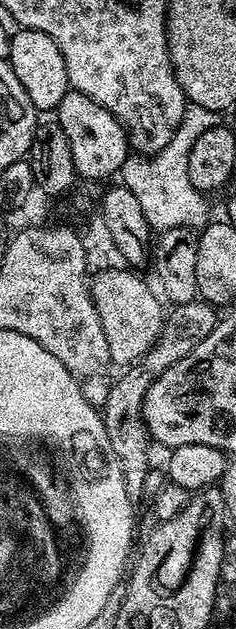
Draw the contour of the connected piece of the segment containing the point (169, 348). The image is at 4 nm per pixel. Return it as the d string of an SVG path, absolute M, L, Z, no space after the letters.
M199 298L188 304L175 305L167 313L154 346L139 362L125 371L128 373L121 380L119 377L113 383L110 394L102 406L106 434L110 438L111 448L114 449L114 458L118 458L122 478L126 481L126 494L130 494L133 502L139 501L144 496L146 474L154 464L151 454L148 453L150 437L148 428L144 425L144 395L157 376L162 375L170 366L174 366L174 362L186 358L186 354L190 354L190 350L194 350L194 346L198 346L198 342L202 342L202 338L208 336L210 327L208 312L210 312L210 305Z

